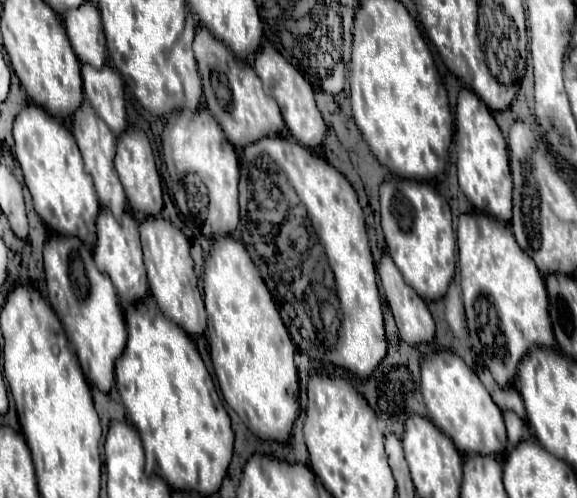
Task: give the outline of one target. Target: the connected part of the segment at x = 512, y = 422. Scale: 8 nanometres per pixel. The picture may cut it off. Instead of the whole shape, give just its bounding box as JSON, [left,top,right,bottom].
[505,411,531,447]

